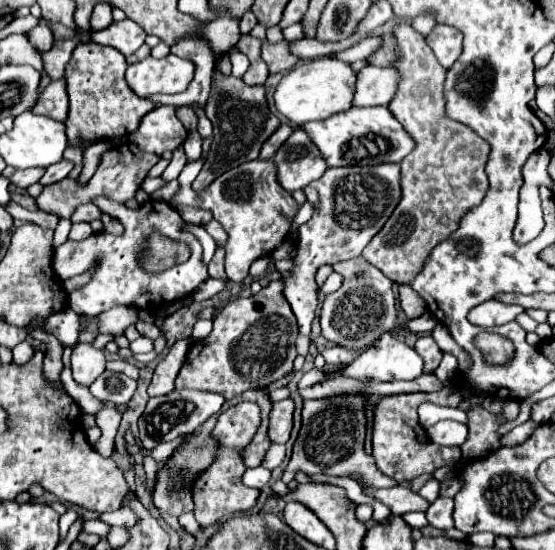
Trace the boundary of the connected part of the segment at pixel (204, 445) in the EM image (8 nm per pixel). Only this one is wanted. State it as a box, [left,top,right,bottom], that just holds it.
[154,414,218,516]

